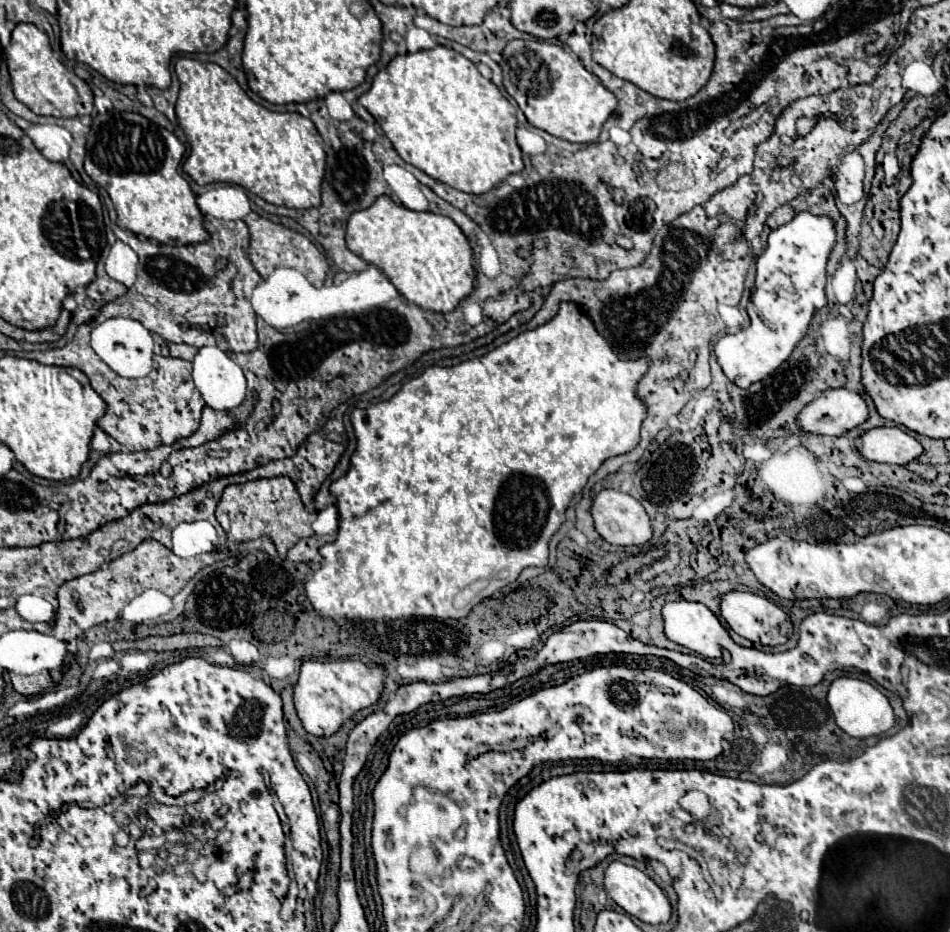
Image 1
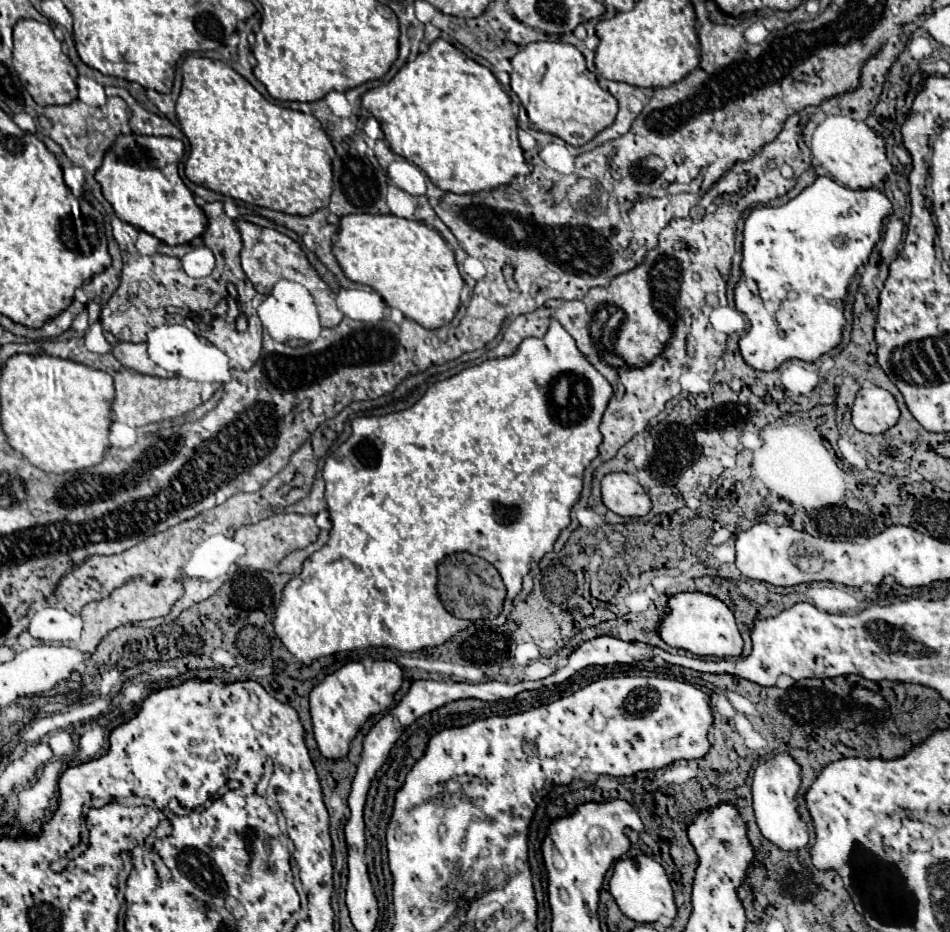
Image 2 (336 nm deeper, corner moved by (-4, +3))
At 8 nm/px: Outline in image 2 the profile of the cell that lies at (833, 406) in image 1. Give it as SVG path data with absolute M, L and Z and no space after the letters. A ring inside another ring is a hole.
M862 388L852 408L852 424L866 434L882 434L900 418L896 398L884 388Z

